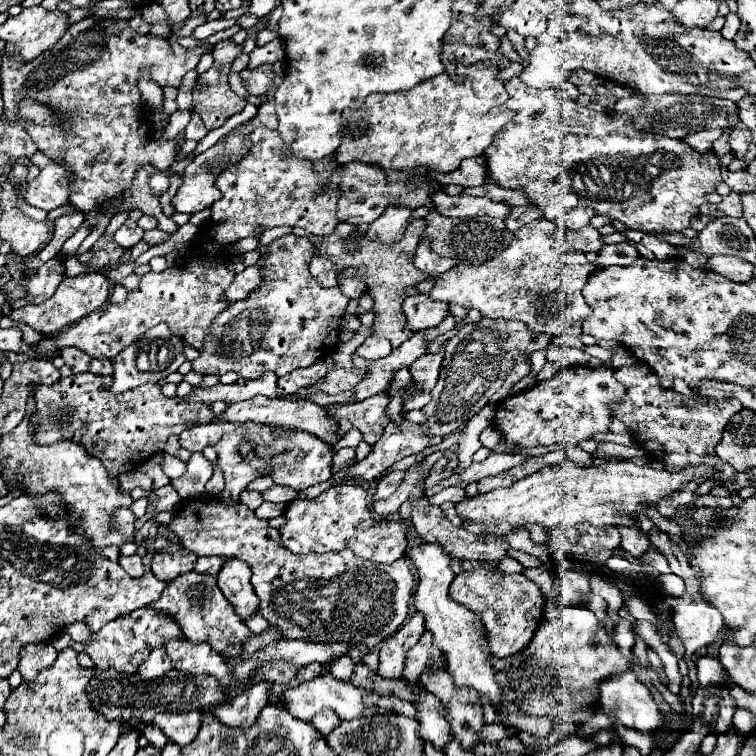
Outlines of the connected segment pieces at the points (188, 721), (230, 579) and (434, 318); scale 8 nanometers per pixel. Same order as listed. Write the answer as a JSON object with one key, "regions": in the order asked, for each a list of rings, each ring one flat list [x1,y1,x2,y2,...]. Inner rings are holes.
{"regions":[[[199,711,159,713,153,719,153,725,159,727,175,745,189,745,199,733,199,723,201,723]],[[227,561,217,575,217,583,241,619,249,619,259,611,259,597,251,585,251,567,245,561]],[[413,295,403,301,403,313,407,317,407,327,411,331,437,327,451,311,447,303,433,301,427,295]]]}

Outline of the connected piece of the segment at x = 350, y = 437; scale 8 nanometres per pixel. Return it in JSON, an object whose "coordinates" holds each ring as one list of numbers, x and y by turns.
{"coordinates":[[351,429,337,445,335,445,335,451,341,449,341,447,357,447,357,443,361,441,361,433,357,429]]}

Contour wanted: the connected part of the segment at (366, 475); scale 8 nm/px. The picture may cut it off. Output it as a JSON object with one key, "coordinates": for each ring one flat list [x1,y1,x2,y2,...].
{"coordinates":[[403,421,399,427,395,423,389,423,381,435,381,439,373,445,373,451,363,461,357,461,343,481,351,481,357,485,365,485,371,479,375,479,379,473,387,471,395,461,419,453,427,445,439,445,443,438,425,437,415,423]]}

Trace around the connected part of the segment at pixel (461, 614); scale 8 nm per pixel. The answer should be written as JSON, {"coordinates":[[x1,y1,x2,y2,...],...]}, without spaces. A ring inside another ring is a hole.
{"coordinates":[[425,543,421,547,413,547,407,551,411,557,413,565,419,571,419,587,415,595,415,607,425,615,425,627,427,631,433,633,435,645,447,653,447,671,451,673,455,685,459,687,473,687,479,693,487,695,491,703,501,701,501,687,495,681,495,671,491,669,487,655,489,655,489,643,483,637,483,625,481,619,471,613,465,607,459,607,451,597,449,597,449,585,455,579,451,567,449,567,449,557,443,553,443,547,439,543]]}

